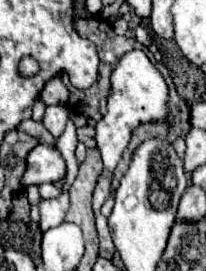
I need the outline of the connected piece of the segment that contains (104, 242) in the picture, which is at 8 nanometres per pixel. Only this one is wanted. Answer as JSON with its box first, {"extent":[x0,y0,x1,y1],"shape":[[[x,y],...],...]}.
{"extent":[94,50,168,254],"shape":[[[132,50],[128,54],[124,54],[112,74],[110,74],[110,96],[108,96],[108,112],[102,116],[100,122],[96,122],[96,142],[98,142],[98,150],[102,154],[102,162],[104,162],[104,170],[102,176],[98,178],[98,186],[94,190],[94,214],[96,214],[96,228],[98,228],[98,236],[100,236],[100,254],[114,254],[114,244],[108,232],[108,224],[106,218],[100,214],[102,204],[110,198],[110,182],[112,182],[112,174],[116,164],[120,162],[122,150],[128,146],[132,130],[138,124],[144,122],[154,122],[154,120],[164,120],[166,118],[166,102],[168,102],[168,86],[162,78],[162,74],[158,72],[158,68],[148,60],[148,56],[142,50]]]}

